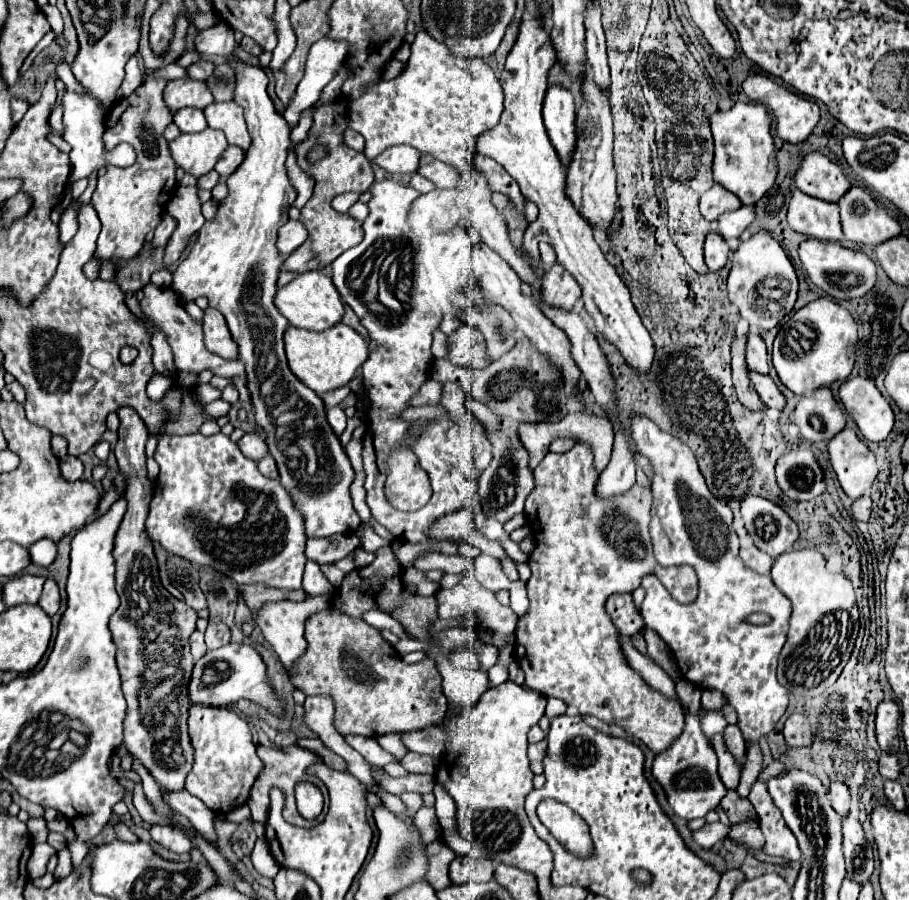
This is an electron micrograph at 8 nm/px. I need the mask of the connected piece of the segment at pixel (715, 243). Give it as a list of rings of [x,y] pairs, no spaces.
[[[710,232],[706,236],[706,244],[704,244],[704,260],[710,272],[716,272],[720,268],[724,268],[724,264],[728,262],[728,244],[724,242],[724,238],[716,232]]]

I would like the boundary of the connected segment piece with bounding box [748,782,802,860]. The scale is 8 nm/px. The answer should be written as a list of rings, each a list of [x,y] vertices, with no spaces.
[[[756,782],[750,790],[748,800],[756,810],[759,826],[766,838],[762,852],[784,860],[800,860],[802,854],[797,840],[786,825],[780,810],[774,805],[766,784]]]

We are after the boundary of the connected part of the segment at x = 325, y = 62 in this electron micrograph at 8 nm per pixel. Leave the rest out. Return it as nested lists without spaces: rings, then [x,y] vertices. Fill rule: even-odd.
[[[328,38],[318,40],[310,48],[304,78],[296,86],[292,102],[284,110],[284,116],[286,120],[290,120],[292,128],[298,124],[300,112],[312,106],[318,100],[322,88],[334,78],[334,72],[344,62],[344,56],[346,56],[346,46],[342,42],[334,42],[334,40],[330,42]]]

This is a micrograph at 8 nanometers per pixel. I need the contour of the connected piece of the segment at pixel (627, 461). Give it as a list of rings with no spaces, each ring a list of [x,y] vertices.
[[[614,426],[614,432],[616,436],[612,460],[596,482],[596,496],[600,496],[602,500],[628,492],[628,488],[632,488],[632,484],[636,482],[636,464],[632,460],[632,450],[628,448],[624,434],[618,430],[618,426]]]

